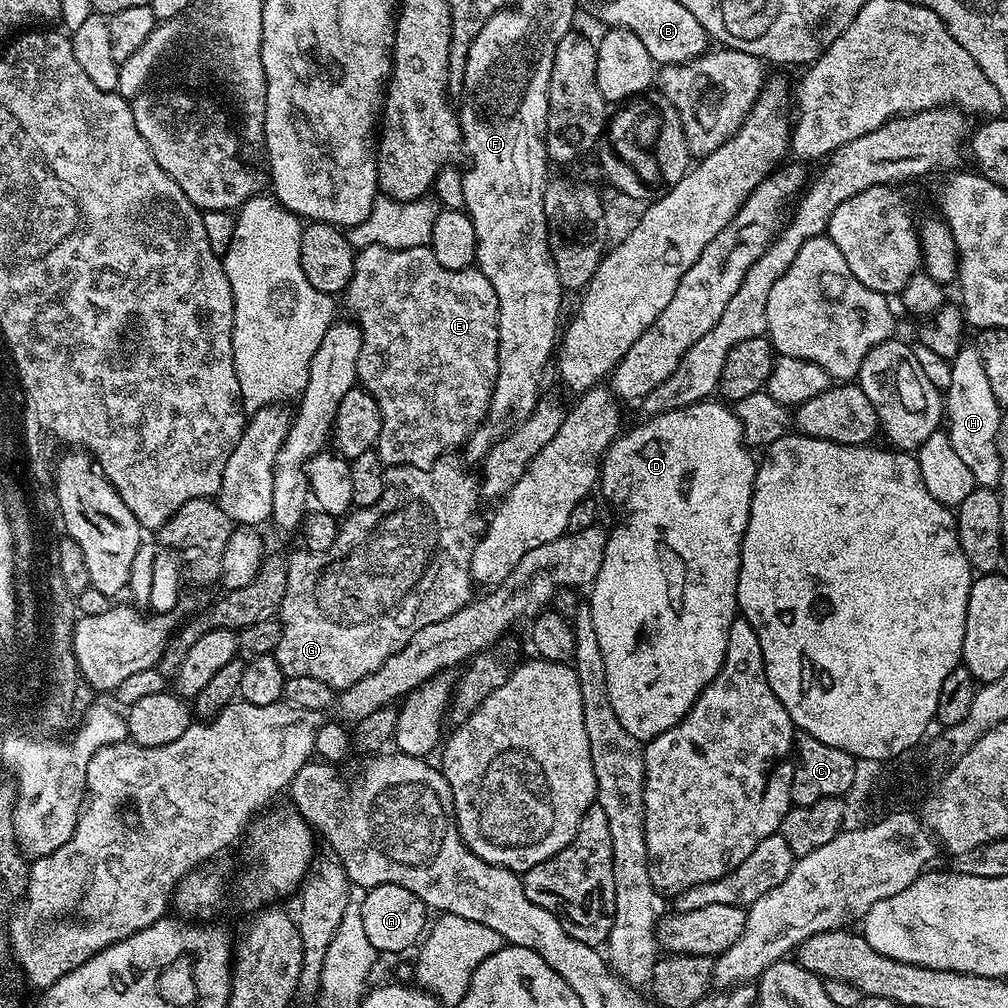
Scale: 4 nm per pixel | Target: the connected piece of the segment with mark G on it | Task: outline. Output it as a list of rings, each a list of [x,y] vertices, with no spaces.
[[[452,458],[441,459],[431,468],[411,468],[405,464],[389,467],[386,472],[382,498],[378,498],[378,502],[374,502],[374,506],[349,511],[343,517],[337,538],[328,550],[325,552],[300,550],[293,556],[287,557],[286,594],[278,609],[280,641],[274,653],[277,662],[282,666],[285,677],[309,675],[310,678],[326,683],[335,690],[349,688],[354,682],[366,678],[366,674],[378,670],[378,666],[382,666],[382,662],[386,662],[386,658],[398,654],[398,650],[402,650],[402,646],[406,646],[406,642],[410,642],[412,635],[418,630],[422,630],[422,626],[430,626],[430,622],[442,622],[442,618],[450,618],[450,614],[454,614],[472,603],[474,581],[470,573],[470,558],[472,557],[472,548],[482,532],[482,520],[480,524],[482,497],[477,477],[472,477],[467,472],[469,469],[459,459],[457,459],[458,461],[448,459]]]

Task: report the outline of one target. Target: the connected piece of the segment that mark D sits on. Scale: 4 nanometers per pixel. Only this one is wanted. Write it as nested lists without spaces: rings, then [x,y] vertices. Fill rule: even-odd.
[[[719,399],[699,400],[685,408],[675,408],[669,412],[660,412],[657,416],[648,416],[645,421],[645,424],[640,424],[629,432],[627,429],[617,436],[604,454],[598,488],[599,491],[604,491],[605,498],[616,507],[620,521],[608,532],[606,558],[602,558],[602,570],[598,570],[598,578],[590,586],[592,597],[587,597],[586,600],[592,607],[594,634],[598,634],[598,646],[602,646],[602,662],[606,662],[606,690],[610,694],[610,706],[614,706],[614,714],[618,714],[618,722],[622,722],[622,727],[641,742],[653,740],[658,734],[673,728],[696,705],[696,699],[718,675],[726,658],[730,626],[738,619],[736,591],[740,573],[740,551],[748,525],[752,487],[758,467],[757,461],[752,461],[753,453],[744,442],[742,426],[735,411]]]

